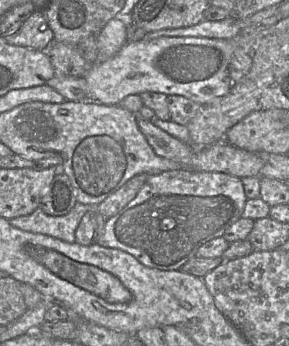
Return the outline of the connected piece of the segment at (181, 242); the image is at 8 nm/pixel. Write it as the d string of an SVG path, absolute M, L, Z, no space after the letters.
M171 170L149 176L136 197L119 213L106 220L96 243L103 247L121 249L143 265L160 270L180 270L206 242L222 237L228 227L242 217L247 197L239 177L193 170Z

